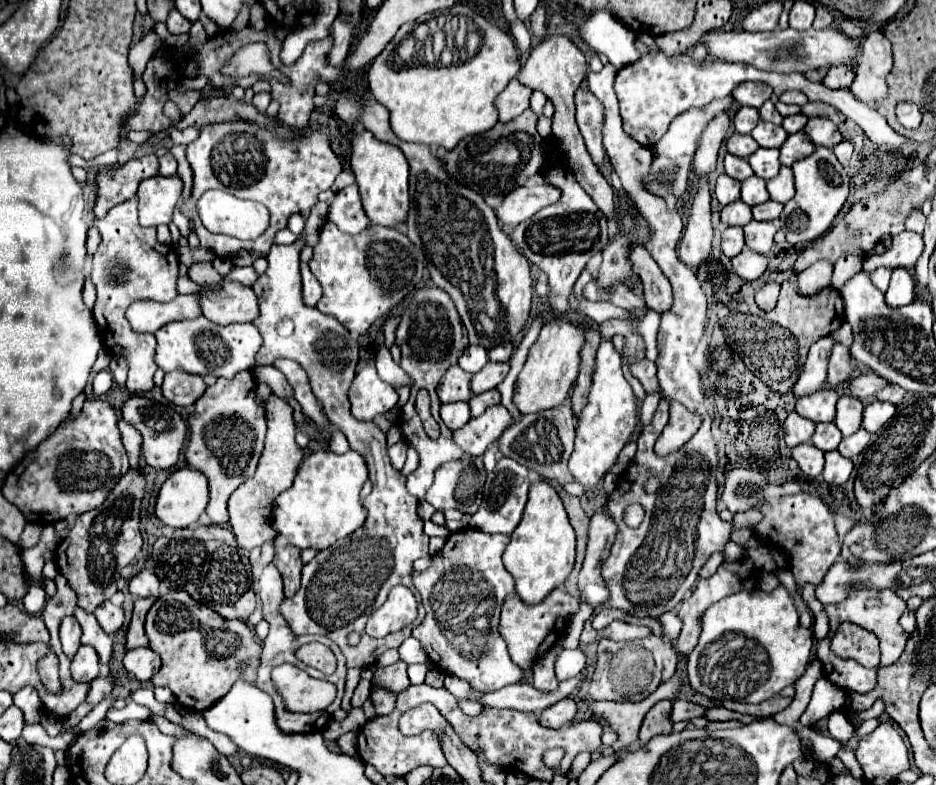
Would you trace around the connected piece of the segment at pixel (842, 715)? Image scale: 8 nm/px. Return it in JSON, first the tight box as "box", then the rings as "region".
{"box":[827,710,853,744],"region":[[[845,710],[833,712],[833,714],[829,716],[827,728],[829,728],[829,734],[831,734],[835,740],[839,740],[841,744],[845,744],[845,742],[853,736],[853,726],[851,726],[849,716],[847,716]]]}

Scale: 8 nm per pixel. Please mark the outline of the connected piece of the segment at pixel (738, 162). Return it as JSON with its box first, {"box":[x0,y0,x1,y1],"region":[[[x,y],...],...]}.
{"box":[725,154,753,180],"region":[[[727,154],[725,156],[725,172],[731,176],[731,178],[737,178],[737,180],[747,180],[749,176],[753,176],[753,170],[749,166],[749,162],[745,158],[739,158],[739,156],[733,156],[733,154]]]}

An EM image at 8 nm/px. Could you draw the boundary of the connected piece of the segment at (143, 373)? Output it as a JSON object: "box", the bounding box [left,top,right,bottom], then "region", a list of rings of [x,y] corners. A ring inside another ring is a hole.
{"box":[93,200,177,392],"region":[[[127,200],[115,206],[103,220],[95,220],[95,226],[101,234],[101,244],[93,256],[93,284],[97,288],[97,302],[93,308],[95,322],[103,344],[111,352],[119,352],[129,362],[129,392],[147,392],[153,388],[153,374],[157,364],[153,362],[155,354],[155,336],[149,332],[133,332],[129,320],[125,318],[127,308],[137,300],[155,300],[171,302],[177,282],[177,252],[171,246],[159,244],[155,238],[155,228],[143,228],[137,222],[137,200]]]}

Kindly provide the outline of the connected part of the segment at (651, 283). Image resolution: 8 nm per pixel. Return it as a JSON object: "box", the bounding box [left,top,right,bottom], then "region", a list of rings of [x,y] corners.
{"box":[629,246,673,312],"region":[[[633,246],[633,250],[629,250],[629,262],[633,262],[633,272],[639,276],[641,284],[645,288],[647,308],[651,308],[655,312],[669,310],[671,302],[673,302],[669,280],[665,278],[665,274],[661,274],[659,266],[653,262],[647,248]]]}

